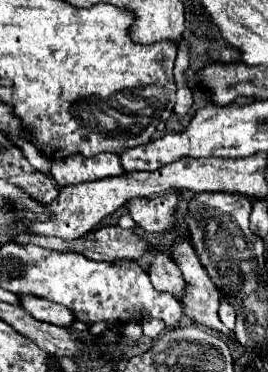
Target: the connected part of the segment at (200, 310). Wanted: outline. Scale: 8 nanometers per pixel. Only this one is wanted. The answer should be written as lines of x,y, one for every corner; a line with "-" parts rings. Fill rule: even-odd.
179,239
173,247
173,255
175,255
175,263
179,265
187,281
187,289
183,297
183,303
187,307
187,317
193,319
197,325
205,325
221,333
231,333
219,321
219,315
217,315
219,291
215,283
207,277
207,271
199,263
193,247
185,239

